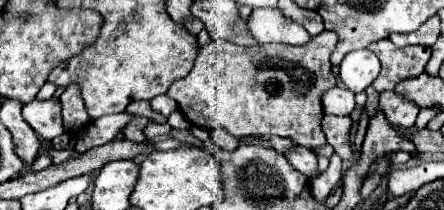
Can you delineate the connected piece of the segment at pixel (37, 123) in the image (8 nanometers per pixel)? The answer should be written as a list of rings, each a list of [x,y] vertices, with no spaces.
[[[55,97],[45,101],[33,99],[31,103],[23,105],[23,117],[41,139],[51,141],[65,131],[63,119],[61,119],[61,105],[59,105],[59,99]]]

